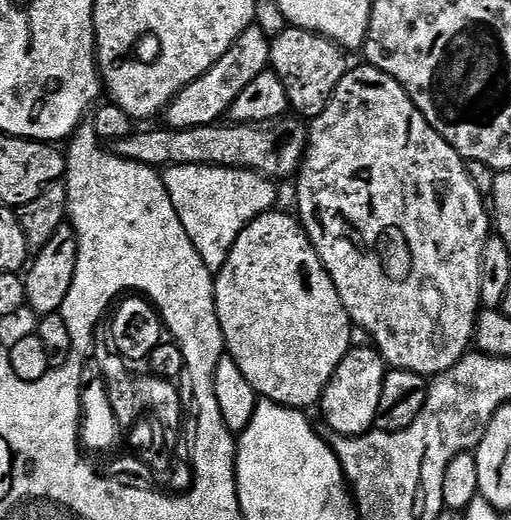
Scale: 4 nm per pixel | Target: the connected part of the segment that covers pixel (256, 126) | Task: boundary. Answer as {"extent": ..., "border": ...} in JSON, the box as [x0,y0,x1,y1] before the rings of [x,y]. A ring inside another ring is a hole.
{"extent":[113,113,310,181],"border":[[[290,113],[280,119],[269,119],[265,123],[219,121],[199,127],[161,126],[150,127],[147,131],[135,129],[130,134],[113,140],[113,152],[122,159],[132,159],[155,169],[165,169],[170,164],[180,166],[209,163],[222,167],[247,168],[251,172],[282,181],[289,175],[291,178],[302,166],[306,143],[310,140],[307,124]]]}

